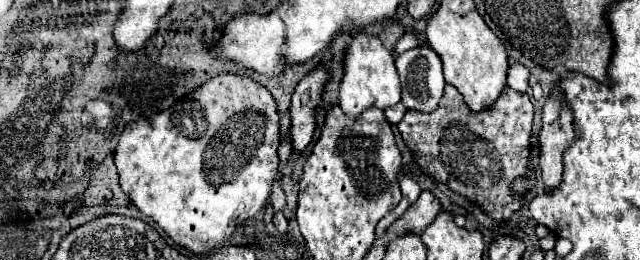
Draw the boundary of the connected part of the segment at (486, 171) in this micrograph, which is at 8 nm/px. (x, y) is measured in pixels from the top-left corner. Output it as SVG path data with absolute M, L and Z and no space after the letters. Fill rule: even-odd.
M447 87L447 93L441 97L435 111L407 111L397 129L423 175L429 175L435 181L445 183L451 191L467 197L499 227L525 205L527 193L537 183L535 171L529 169L531 123L533 105L527 93L505 87L493 103L493 109L473 113L463 103L461 93L457 93L455 87ZM519 177L529 179L523 193L511 189L513 181Z

